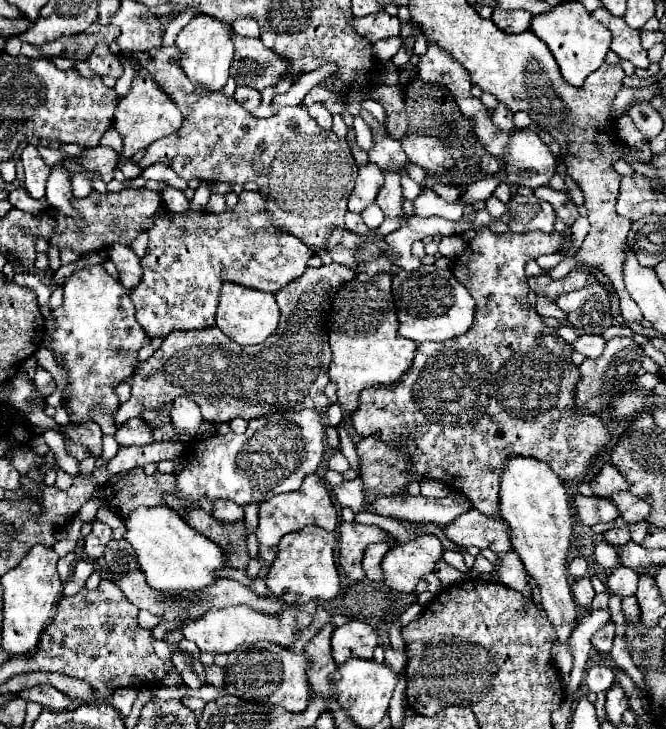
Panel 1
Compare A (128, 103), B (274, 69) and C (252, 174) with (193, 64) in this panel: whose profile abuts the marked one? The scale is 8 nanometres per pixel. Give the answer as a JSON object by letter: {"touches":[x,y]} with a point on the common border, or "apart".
{"A":"apart","B":{"touches":[233,56]},"C":{"touches":[189,77]}}

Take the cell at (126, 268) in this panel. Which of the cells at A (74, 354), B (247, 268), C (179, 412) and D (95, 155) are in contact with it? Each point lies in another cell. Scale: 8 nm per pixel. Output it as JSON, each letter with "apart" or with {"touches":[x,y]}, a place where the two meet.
{"A":{"touches":[123,286]},"B":{"touches":[141,275]},"C":"apart","D":"apart"}

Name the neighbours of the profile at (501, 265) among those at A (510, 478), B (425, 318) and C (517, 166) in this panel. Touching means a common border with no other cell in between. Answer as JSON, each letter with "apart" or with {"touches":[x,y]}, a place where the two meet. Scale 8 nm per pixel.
{"A":{"touches":[524,456]},"B":{"touches":[473,318]},"C":"apart"}

